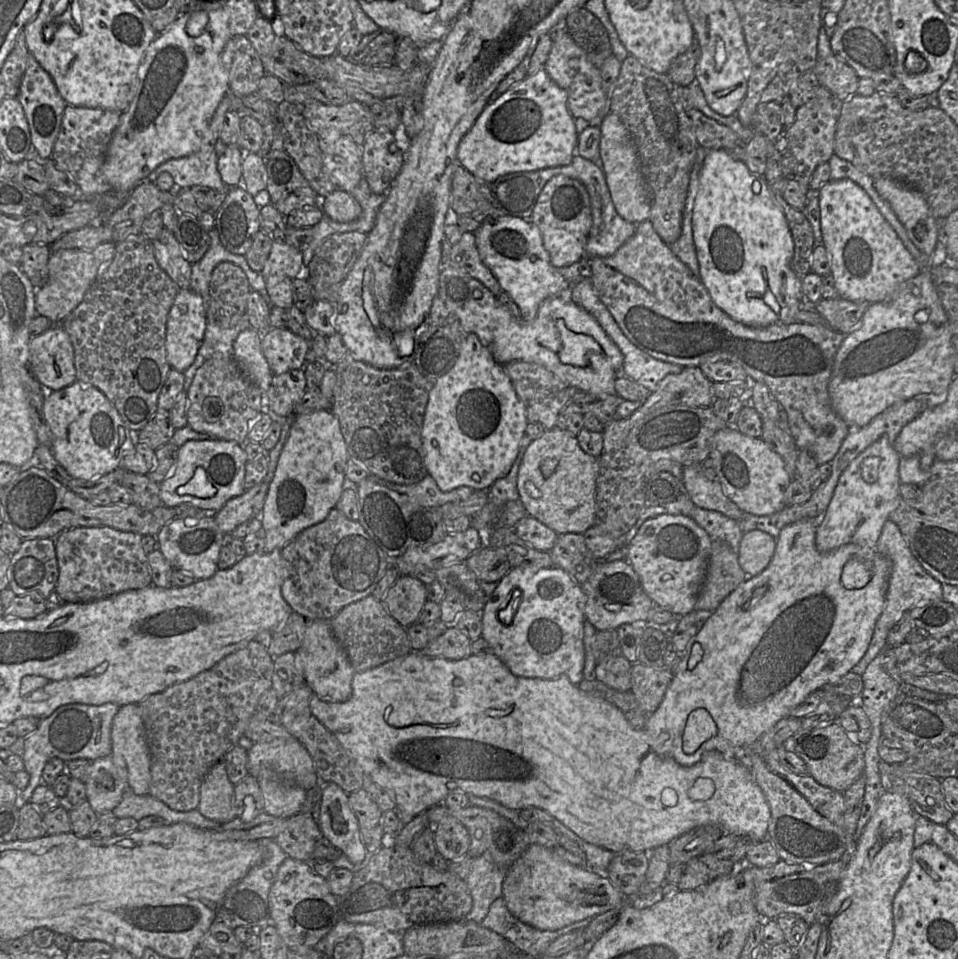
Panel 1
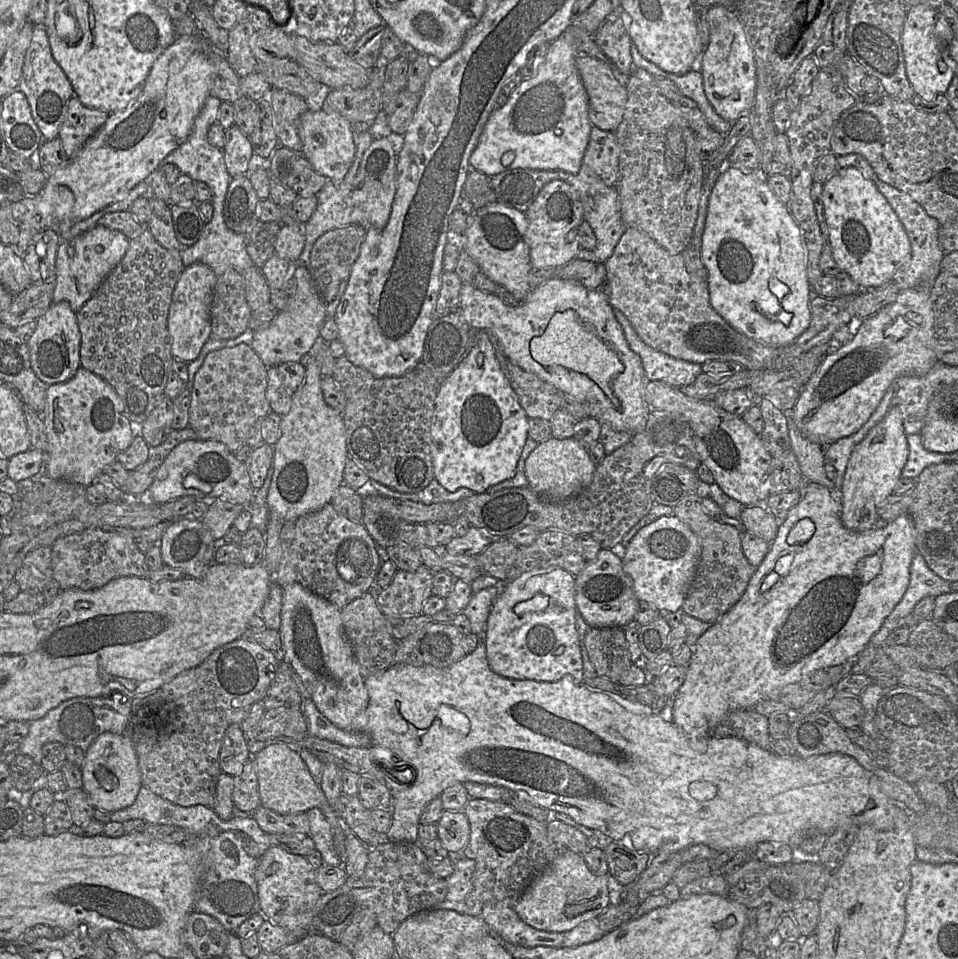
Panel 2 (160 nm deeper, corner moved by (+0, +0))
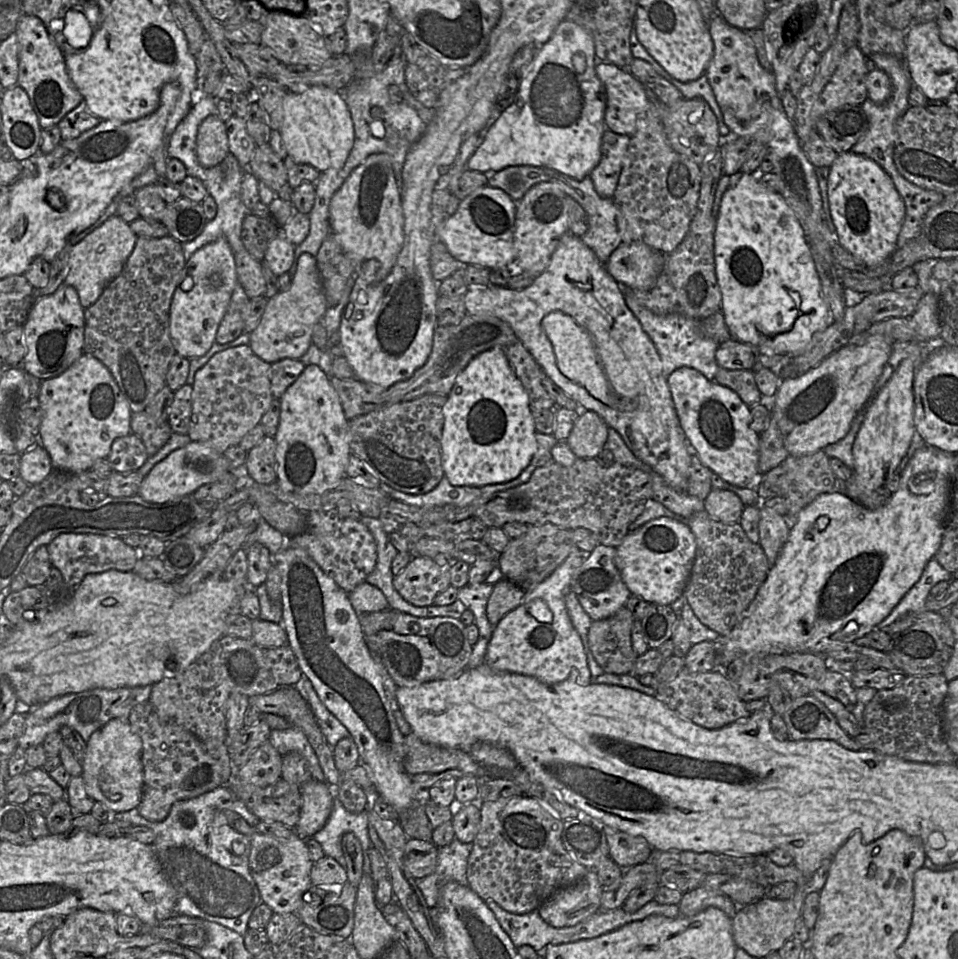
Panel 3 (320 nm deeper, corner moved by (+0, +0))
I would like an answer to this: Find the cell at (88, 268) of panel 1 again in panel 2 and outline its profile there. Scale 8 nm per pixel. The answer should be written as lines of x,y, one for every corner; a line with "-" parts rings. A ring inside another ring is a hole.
96,225
77,237
61,242
57,249
53,303
67,301
77,313
120,263
129,247
129,241
119,231

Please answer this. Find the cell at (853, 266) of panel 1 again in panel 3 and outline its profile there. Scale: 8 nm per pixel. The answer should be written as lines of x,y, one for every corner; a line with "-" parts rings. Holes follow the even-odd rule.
852,151
837,155
830,166
828,198
831,217
841,246
873,267
896,251
905,219
905,204
890,175
874,160

